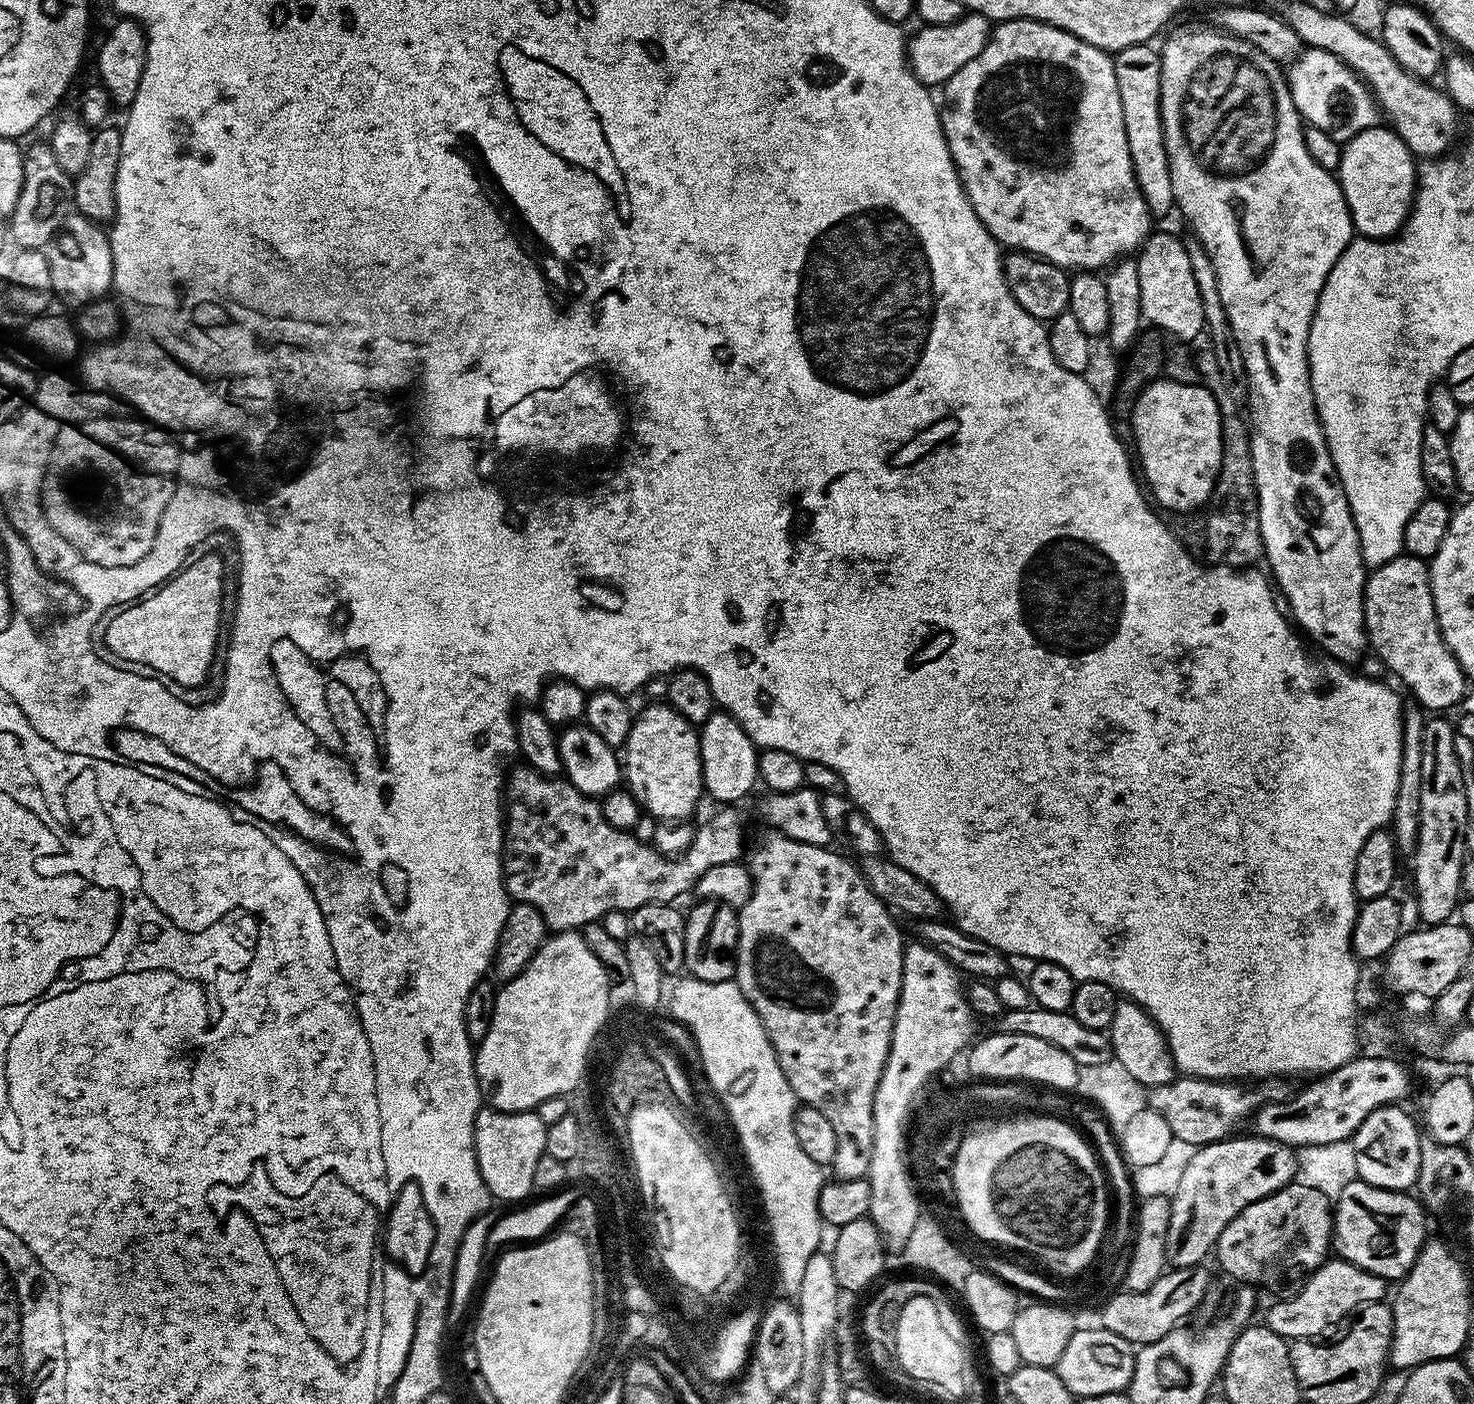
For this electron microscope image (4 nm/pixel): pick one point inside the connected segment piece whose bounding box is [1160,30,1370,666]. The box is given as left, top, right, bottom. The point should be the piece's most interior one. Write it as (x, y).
(1273, 222)

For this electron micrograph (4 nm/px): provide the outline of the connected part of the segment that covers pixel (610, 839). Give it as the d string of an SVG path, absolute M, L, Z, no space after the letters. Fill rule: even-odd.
M519 766L520 768L511 769L510 775L506 780L506 835L504 838L504 888L513 901L521 904L534 906L542 914L546 926L553 933L558 932L575 932L583 930L587 924L594 924L603 921L604 915L610 910L622 910L626 913L633 913L636 909L646 906L647 904L667 904L669 902L679 901L679 896L683 892L691 893L695 889L696 883L710 870L713 866L722 866L723 864L734 864L741 859L740 855L744 852L744 820L740 817L739 807L724 806L721 812L716 812L704 825L696 828L696 837L694 842L688 847L681 856L675 858L664 856L652 844L644 844L631 831L615 828L610 826L610 822L602 814L600 809L601 801L599 799L583 796L567 778L553 778L544 776L541 772L535 772L533 768Z

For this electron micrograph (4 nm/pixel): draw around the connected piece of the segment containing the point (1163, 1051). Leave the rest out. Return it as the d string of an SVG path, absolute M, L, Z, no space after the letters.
M1127 998L1117 999L1114 1006L1114 1022L1106 1030L1108 1041L1111 1044L1111 1055L1138 1082L1153 1088L1163 1084L1171 1084L1177 1079L1178 1069L1172 1051L1168 1048L1168 1040L1164 1037L1164 1031L1154 1022L1154 1018L1140 1004Z

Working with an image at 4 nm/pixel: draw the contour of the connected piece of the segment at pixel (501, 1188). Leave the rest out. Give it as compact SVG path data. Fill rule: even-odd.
M491 1106L481 1107L480 1113L475 1116L474 1123L472 1125L472 1142L474 1145L474 1151L476 1153L476 1165L478 1166L478 1170L480 1171L480 1173L482 1174L482 1178L486 1182L488 1191L492 1193L493 1197L495 1197L497 1201L520 1200L516 1202L524 1202L529 1199L529 1197L527 1198L528 1195L533 1195L534 1189L532 1187L532 1183L534 1182L534 1170L538 1167L538 1160L546 1154L544 1147L546 1146L547 1129L548 1125L542 1122L542 1118L538 1118L538 1114L534 1110L531 1112L500 1112L496 1108Z

